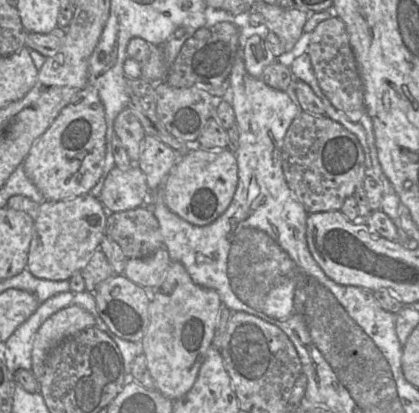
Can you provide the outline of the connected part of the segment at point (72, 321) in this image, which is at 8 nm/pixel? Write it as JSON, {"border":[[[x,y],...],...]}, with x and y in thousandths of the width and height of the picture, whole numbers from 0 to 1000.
{"border":[[[165,741],[119,765],[93,794],[79,831],[72,898],[84,915],[98,918],[107,869],[136,835],[224,787],[222,765],[191,741]]]}

